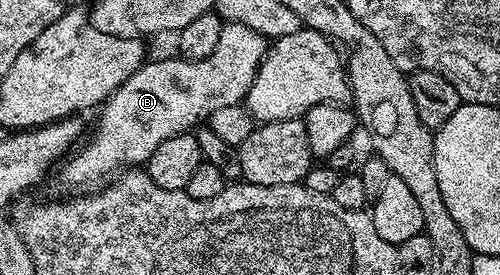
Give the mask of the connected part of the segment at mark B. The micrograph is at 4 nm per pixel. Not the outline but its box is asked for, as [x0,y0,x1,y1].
[56,21,267,191]

